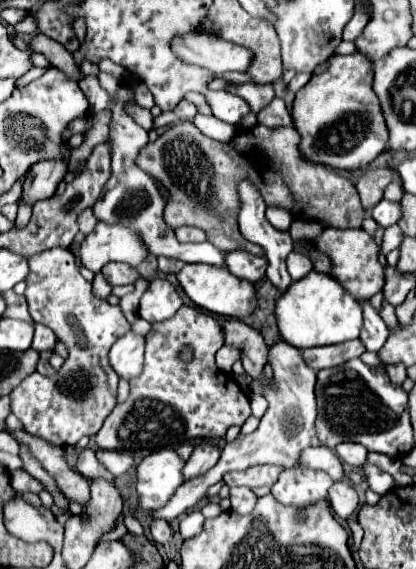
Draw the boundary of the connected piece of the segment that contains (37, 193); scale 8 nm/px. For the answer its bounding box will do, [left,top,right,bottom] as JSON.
[23,155,69,205]

